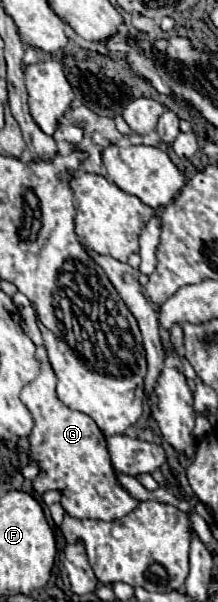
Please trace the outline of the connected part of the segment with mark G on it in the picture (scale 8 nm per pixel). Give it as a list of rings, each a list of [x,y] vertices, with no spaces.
[[[36,347],[36,359],[40,361],[40,375],[28,383],[20,399],[34,415],[34,427],[30,431],[30,451],[38,461],[42,473],[34,479],[34,489],[46,493],[50,489],[62,491],[62,507],[72,517],[80,519],[120,519],[130,513],[138,501],[124,491],[116,481],[116,471],[110,463],[106,449],[106,437],[98,429],[92,417],[68,409],[56,397],[56,375],[50,367],[44,347]]]

